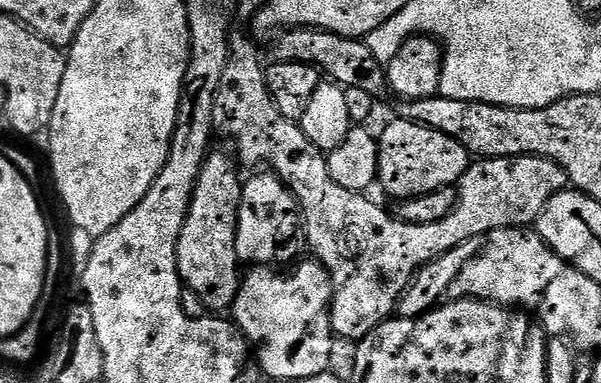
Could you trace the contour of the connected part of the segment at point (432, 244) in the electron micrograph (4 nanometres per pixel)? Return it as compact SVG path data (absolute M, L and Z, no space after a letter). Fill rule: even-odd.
M233 33L228 40L226 72L222 72L222 84L214 100L214 131L236 145L234 154L241 163L249 162L256 166L259 162L269 162L272 165L269 166L271 173L279 176L300 201L304 225L308 228L308 246L331 274L334 283L330 309L332 333L337 338L365 338L370 331L377 330L397 313L401 296L425 264L466 244L466 240L479 234L531 227L555 194L569 185L568 173L558 163L549 158L540 158L537 154L523 154L517 158L482 158L473 161L460 178L460 199L450 216L434 224L406 224L389 211L388 215L378 203L371 202L367 193L359 194L341 188L334 176L330 176L325 151L319 150L300 131L297 123L286 120L286 116L278 112L278 104L274 104L270 96L265 63L260 63L255 44L244 34Z

